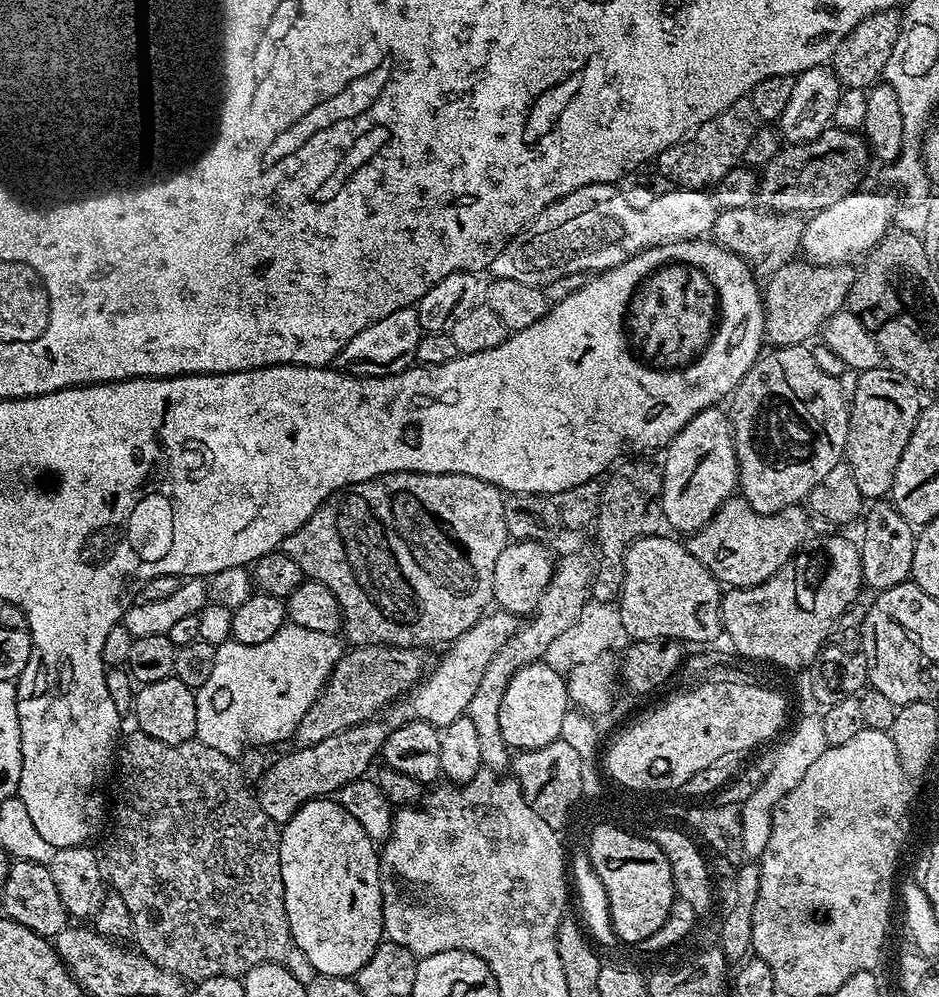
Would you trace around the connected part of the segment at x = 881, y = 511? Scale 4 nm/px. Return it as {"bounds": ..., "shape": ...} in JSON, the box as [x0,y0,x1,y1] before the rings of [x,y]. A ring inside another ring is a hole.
{"bounds":[858,502,917,593],"shape":[[[891,502],[873,503],[863,513],[863,524],[864,537],[858,540],[858,547],[865,585],[869,589],[876,588],[877,593],[882,593],[890,586],[905,583],[912,575],[917,529],[910,522],[906,522],[902,514],[898,514]]]}

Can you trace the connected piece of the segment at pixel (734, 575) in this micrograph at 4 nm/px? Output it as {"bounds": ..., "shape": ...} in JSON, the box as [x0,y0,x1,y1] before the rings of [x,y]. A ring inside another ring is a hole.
{"bounds":[686,494,810,589],"shape":[[[734,494],[726,502],[722,502],[722,506],[712,515],[706,526],[687,537],[686,546],[690,554],[694,554],[694,558],[698,558],[698,562],[702,562],[702,566],[706,566],[706,570],[710,570],[710,574],[714,574],[714,578],[719,580],[721,585],[728,588],[756,589],[776,571],[782,570],[808,540],[810,531],[807,515],[809,516],[809,513],[800,504],[790,506],[786,510],[778,510],[774,514],[758,514],[758,510],[754,510],[754,506],[750,506],[744,496]]]}

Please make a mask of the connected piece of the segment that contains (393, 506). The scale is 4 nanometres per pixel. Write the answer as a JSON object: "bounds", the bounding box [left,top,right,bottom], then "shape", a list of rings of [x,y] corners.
{"bounds":[282,472,510,649],"shape":[[[391,472],[370,478],[366,482],[352,484],[342,488],[325,500],[314,510],[314,514],[296,531],[293,536],[285,536],[282,550],[298,566],[302,566],[305,577],[317,580],[326,585],[338,598],[342,617],[343,635],[348,635],[349,645],[389,644],[395,648],[427,649],[427,644],[447,646],[457,640],[470,626],[478,623],[489,611],[493,603],[494,565],[498,563],[498,554],[509,544],[510,537],[506,530],[506,514],[504,513],[505,493],[490,482],[473,476],[463,476],[461,472]]]}

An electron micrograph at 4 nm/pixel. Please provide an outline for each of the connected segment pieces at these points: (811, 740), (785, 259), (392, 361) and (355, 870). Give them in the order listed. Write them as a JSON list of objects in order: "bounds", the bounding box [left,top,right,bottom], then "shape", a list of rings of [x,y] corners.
[{"bounds":[739,715,830,858],"shape":[[[819,715],[808,716],[805,720],[800,720],[796,724],[796,729],[788,736],[788,741],[781,746],[773,755],[773,769],[770,770],[765,780],[750,798],[746,798],[743,804],[739,805],[741,814],[741,842],[739,851],[748,855],[748,858],[759,858],[766,850],[766,842],[770,842],[770,830],[772,829],[772,815],[776,809],[776,803],[814,766],[817,758],[822,758],[822,754],[830,745],[826,742],[826,730],[822,730],[822,719]]]},{"bounds":[711,206,805,278],"shape":[[[756,206],[722,210],[711,235],[724,248],[738,253],[762,278],[772,276],[795,259],[801,249],[805,219],[799,213],[777,213]]]},{"bounds":[338,307,424,376],"shape":[[[415,307],[394,310],[394,314],[378,318],[378,322],[366,326],[366,330],[358,330],[358,334],[346,342],[338,357],[339,367],[352,376],[396,376],[413,363],[418,342],[424,334]]]},{"bounds":[280,799,384,977],"shape":[[[335,799],[307,800],[283,825],[280,833],[280,865],[293,945],[306,954],[317,974],[355,977],[356,972],[370,962],[384,936],[377,845],[368,837],[366,830],[358,826],[354,814],[347,812]]]}]

